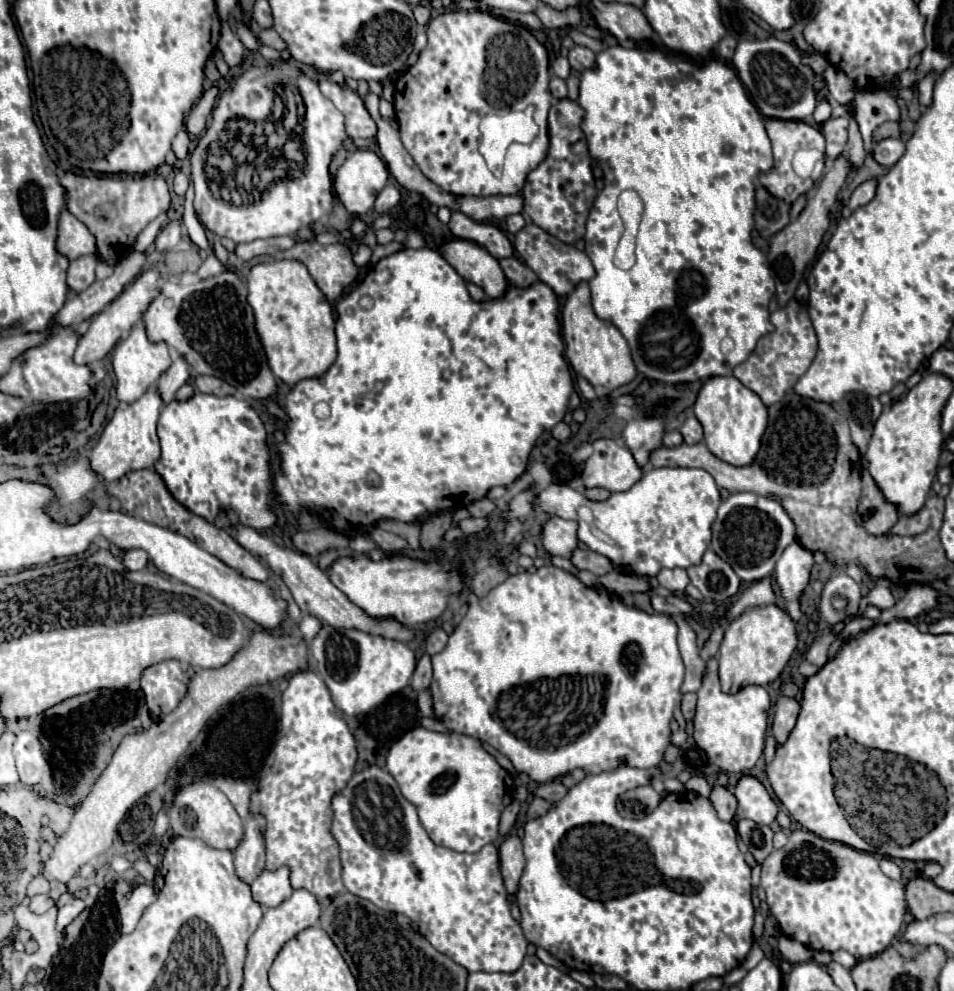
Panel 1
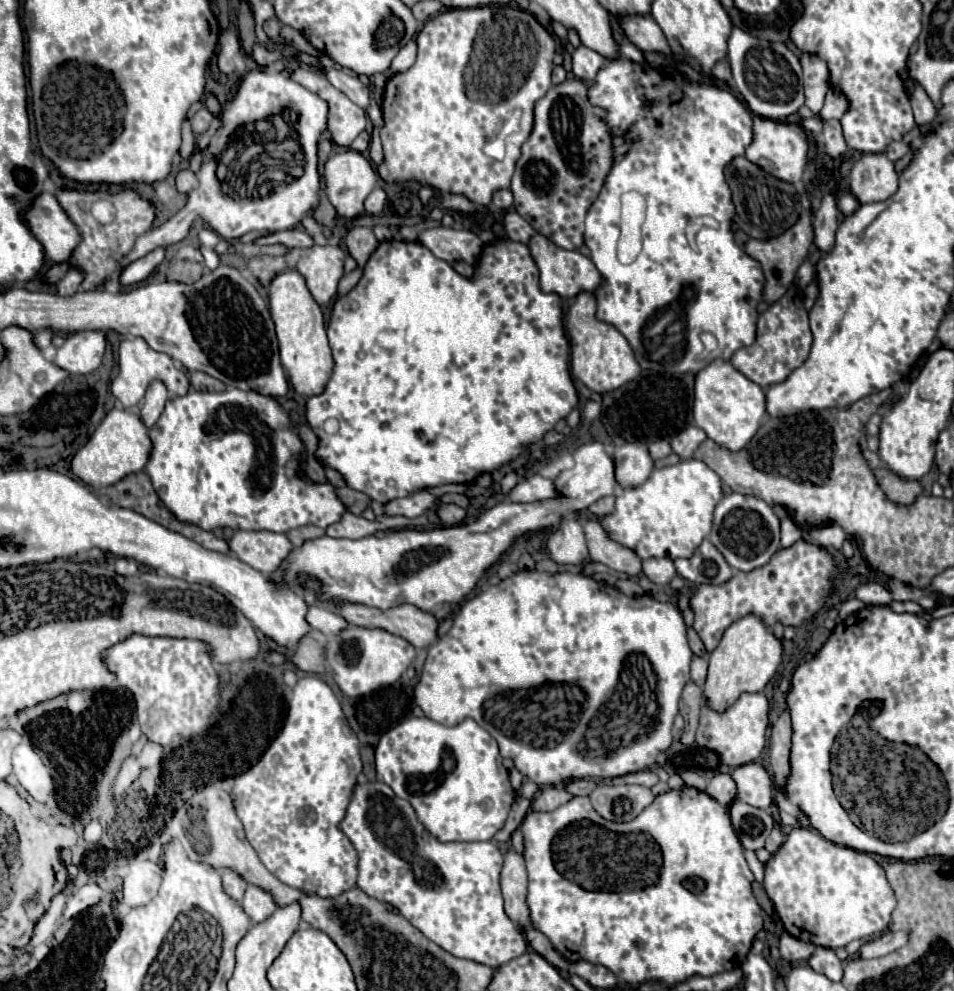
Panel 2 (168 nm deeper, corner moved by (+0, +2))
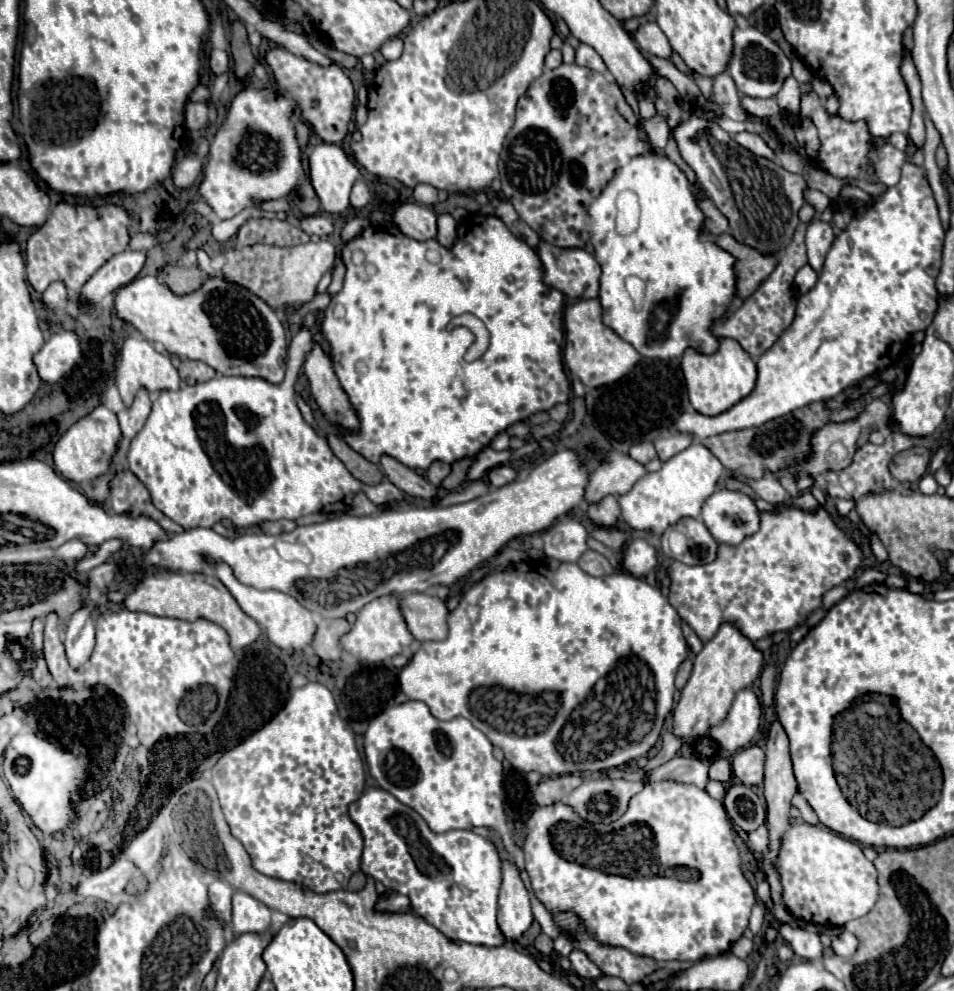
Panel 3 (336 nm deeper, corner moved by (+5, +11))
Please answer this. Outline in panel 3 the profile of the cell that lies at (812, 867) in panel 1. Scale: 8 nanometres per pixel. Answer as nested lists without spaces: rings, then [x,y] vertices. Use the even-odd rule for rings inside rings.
[[[806,822],[792,824],[778,854],[778,872],[784,886],[784,904],[796,918],[824,926],[844,926],[854,918],[866,916],[878,900],[878,874],[870,860],[864,858],[854,840],[840,836],[824,826]]]

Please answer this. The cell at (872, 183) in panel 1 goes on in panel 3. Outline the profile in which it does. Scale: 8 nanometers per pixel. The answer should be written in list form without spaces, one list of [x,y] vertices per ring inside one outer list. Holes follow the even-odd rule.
[[[882,144],[870,152],[870,160],[876,166],[874,178],[878,182],[884,182],[886,186],[896,186],[900,180],[902,164],[906,162],[906,154],[894,148],[892,144]]]

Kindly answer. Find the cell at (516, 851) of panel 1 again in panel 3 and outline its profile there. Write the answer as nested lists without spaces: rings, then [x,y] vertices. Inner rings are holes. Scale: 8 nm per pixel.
[[[502,864],[502,888],[498,898],[498,928],[506,944],[516,942],[532,924],[532,910],[528,890],[522,884],[520,872],[514,864]]]

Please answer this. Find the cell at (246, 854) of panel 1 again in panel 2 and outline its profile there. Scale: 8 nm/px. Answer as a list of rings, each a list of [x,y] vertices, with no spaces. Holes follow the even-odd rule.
[[[223,869],[223,871],[221,871],[221,879],[223,879],[225,891],[227,891],[233,899],[241,901],[243,895],[245,895],[245,889],[247,889],[247,881],[245,881],[239,873],[233,873],[233,869]]]

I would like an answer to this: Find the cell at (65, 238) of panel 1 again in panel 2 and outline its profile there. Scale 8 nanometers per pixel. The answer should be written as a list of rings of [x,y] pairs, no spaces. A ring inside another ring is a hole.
[[[43,193],[37,203],[25,213],[31,233],[41,241],[53,265],[67,263],[75,247],[81,243],[81,233],[71,217],[63,211],[55,195]]]

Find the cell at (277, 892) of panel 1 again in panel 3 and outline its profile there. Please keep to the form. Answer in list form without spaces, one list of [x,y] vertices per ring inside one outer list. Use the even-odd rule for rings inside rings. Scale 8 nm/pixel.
[[[236,892],[232,898],[232,934],[266,934],[272,926],[270,908],[250,894]]]

